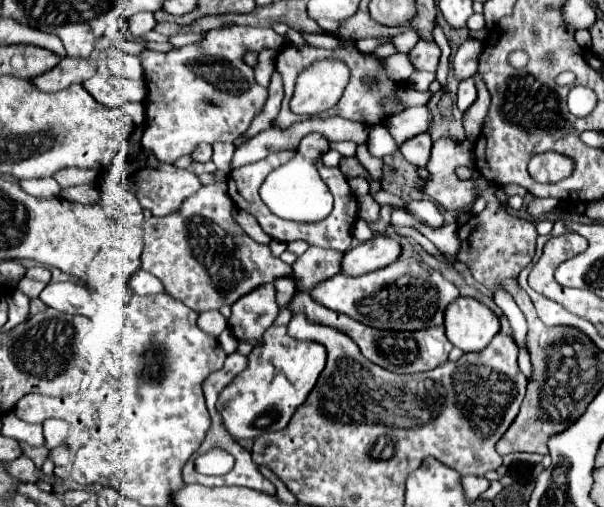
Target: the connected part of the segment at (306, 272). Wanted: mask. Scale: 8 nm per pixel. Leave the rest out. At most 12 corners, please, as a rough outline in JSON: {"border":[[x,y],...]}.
{"border":[[309,247],[291,267],[311,291],[341,271],[343,253]]}

